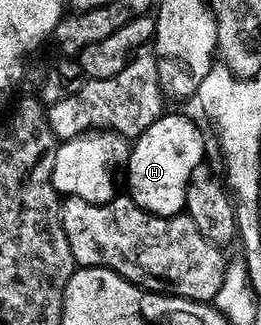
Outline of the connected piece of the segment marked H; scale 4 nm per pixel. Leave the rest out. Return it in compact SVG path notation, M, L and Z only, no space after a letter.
M176 112L169 116L161 114L131 141L126 161L127 195L139 208L145 208L155 216L179 216L185 211L190 174L204 159L204 136L199 126L190 117L179 116Z

